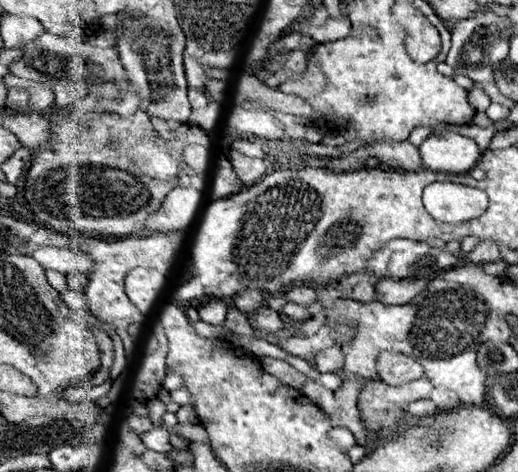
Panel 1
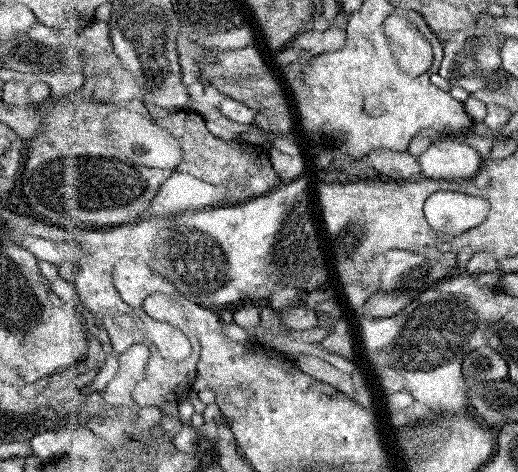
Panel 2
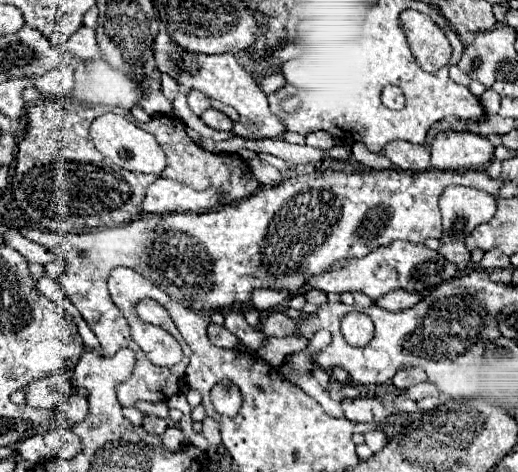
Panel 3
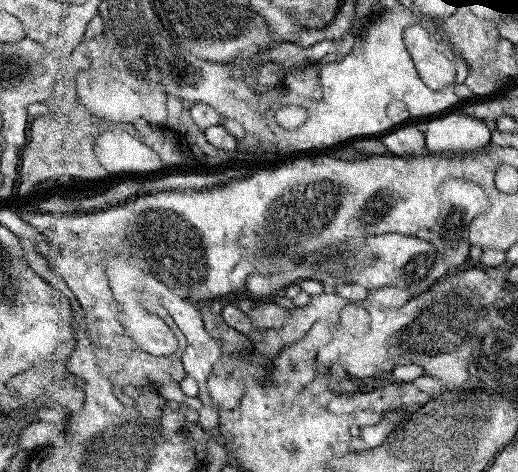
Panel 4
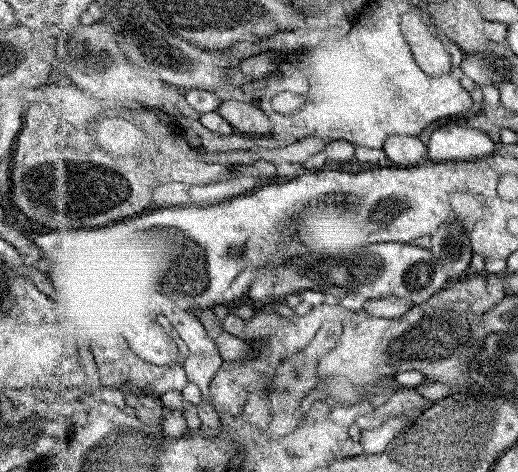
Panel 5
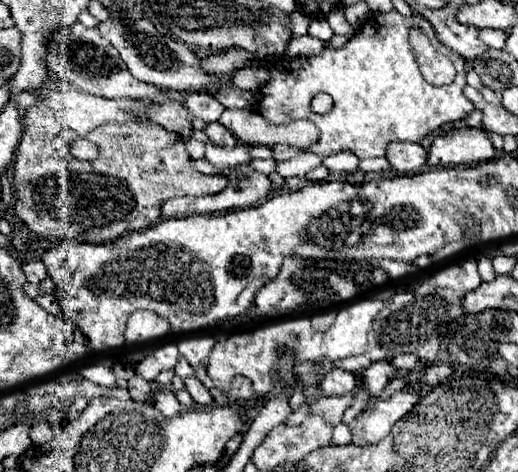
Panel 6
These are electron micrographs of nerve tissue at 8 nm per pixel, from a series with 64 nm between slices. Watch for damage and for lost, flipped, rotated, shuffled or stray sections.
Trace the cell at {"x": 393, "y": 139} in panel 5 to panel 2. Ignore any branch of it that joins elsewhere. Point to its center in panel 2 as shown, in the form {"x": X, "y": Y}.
{"x": 400, "y": 166}

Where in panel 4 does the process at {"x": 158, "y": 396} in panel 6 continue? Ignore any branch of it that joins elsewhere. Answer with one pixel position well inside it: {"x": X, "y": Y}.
{"x": 172, "y": 424}

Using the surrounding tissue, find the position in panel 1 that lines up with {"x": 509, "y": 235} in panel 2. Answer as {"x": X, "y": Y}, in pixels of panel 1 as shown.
{"x": 509, "y": 228}

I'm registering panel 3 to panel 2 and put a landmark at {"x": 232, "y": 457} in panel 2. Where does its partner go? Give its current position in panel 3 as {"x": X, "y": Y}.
{"x": 220, "y": 462}

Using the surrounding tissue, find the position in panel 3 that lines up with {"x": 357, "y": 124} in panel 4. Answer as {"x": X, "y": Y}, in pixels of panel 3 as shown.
{"x": 353, "y": 110}

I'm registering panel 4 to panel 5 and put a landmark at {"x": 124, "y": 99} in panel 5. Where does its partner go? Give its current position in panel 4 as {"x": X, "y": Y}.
{"x": 128, "y": 113}

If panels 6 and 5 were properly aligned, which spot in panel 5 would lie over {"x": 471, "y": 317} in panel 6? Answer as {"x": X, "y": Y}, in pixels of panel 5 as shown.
{"x": 479, "y": 338}

